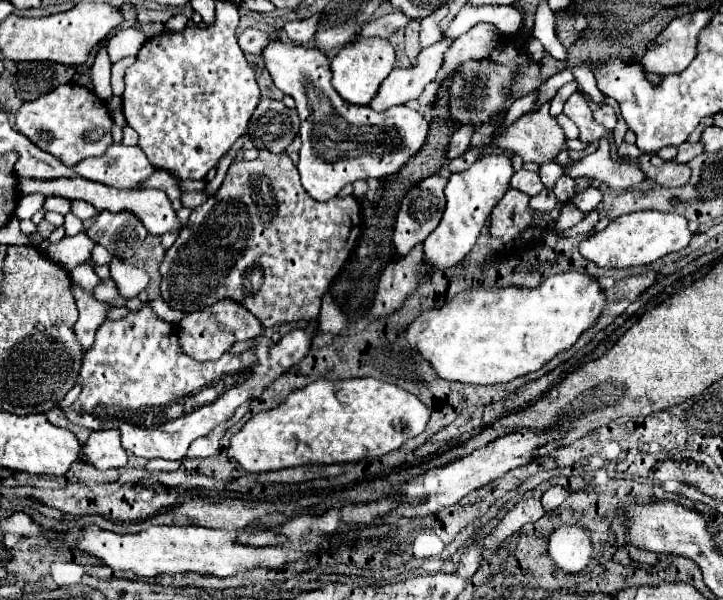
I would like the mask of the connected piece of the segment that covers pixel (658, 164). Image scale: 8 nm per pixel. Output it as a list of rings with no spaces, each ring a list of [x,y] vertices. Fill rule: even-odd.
[[[640,155],[638,167],[646,179],[660,187],[682,187],[690,179],[688,165],[676,165],[672,161],[660,159],[658,155]]]

